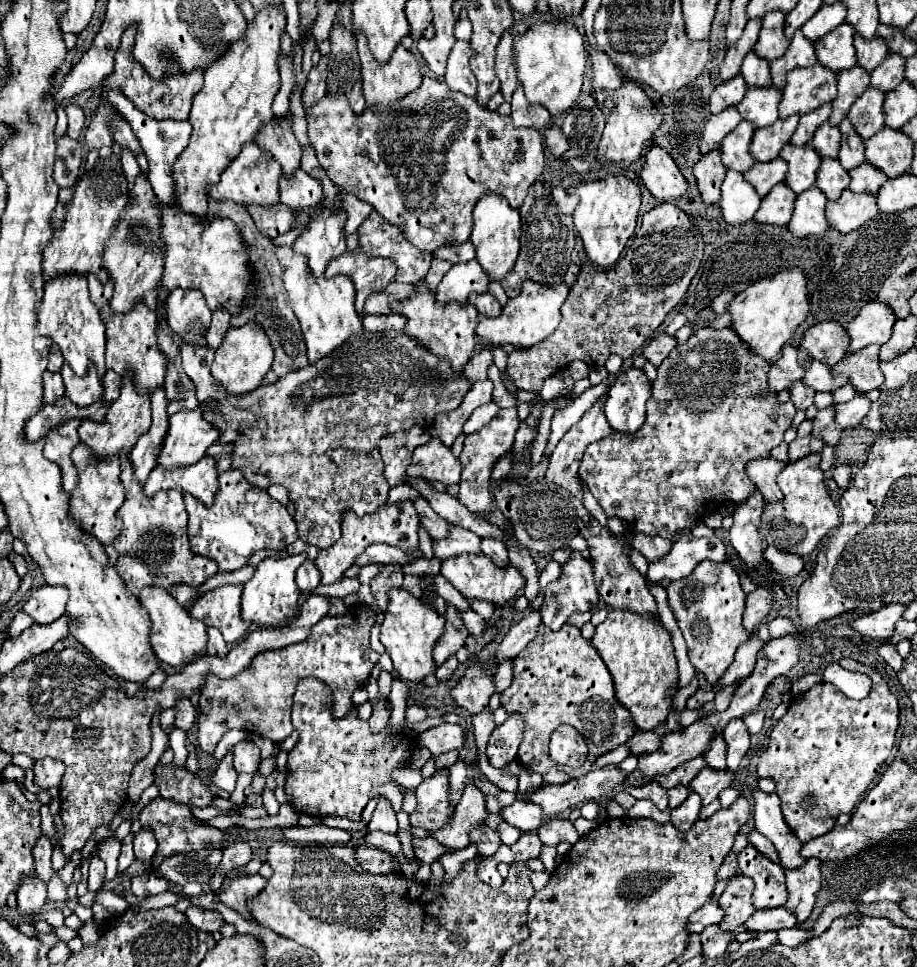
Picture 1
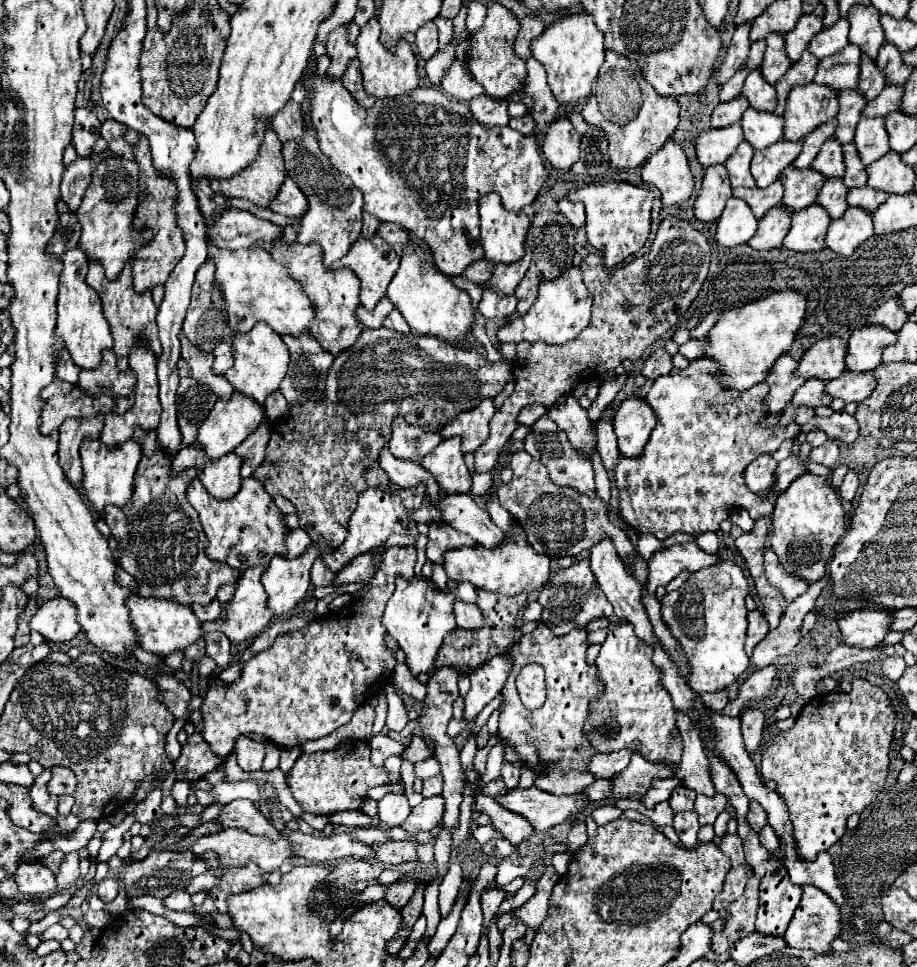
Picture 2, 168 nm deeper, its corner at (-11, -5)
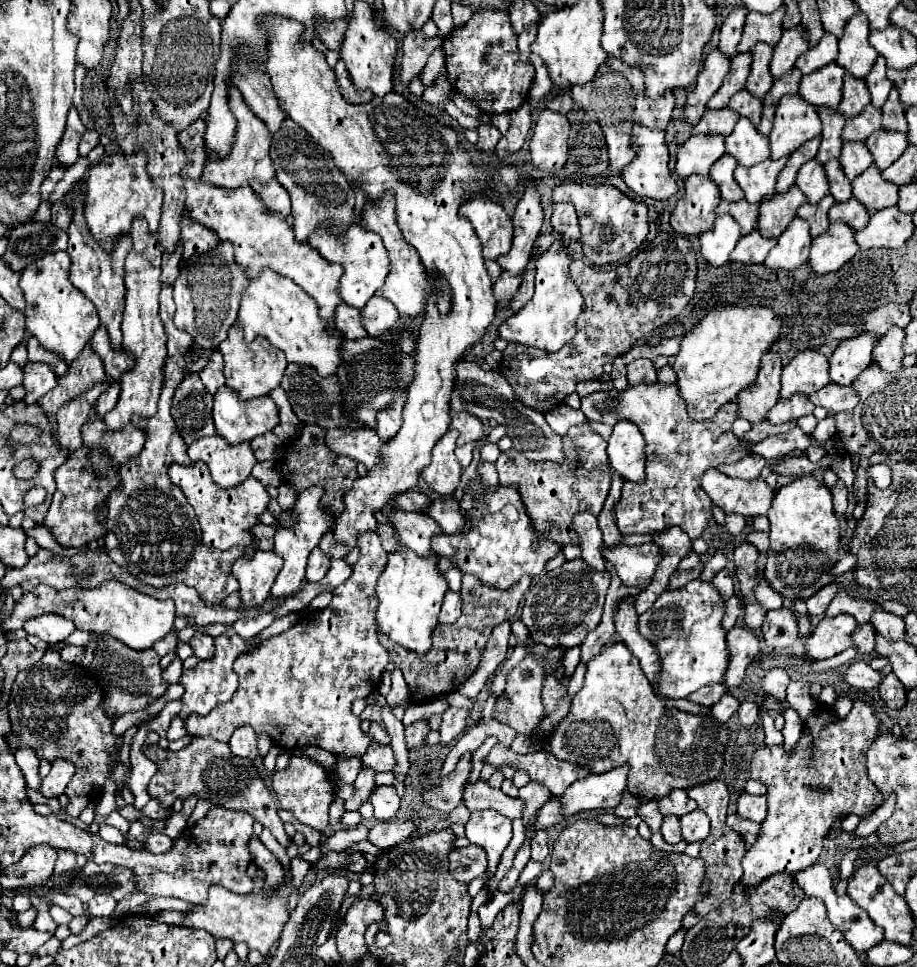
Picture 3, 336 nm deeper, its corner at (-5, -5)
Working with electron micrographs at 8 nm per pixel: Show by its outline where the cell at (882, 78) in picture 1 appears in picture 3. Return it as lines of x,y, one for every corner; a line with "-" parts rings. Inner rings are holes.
869,105
861,115
857,115
857,119
849,119
849,123
841,133
841,139
843,143
865,141
877,129
881,129
881,109
875,109

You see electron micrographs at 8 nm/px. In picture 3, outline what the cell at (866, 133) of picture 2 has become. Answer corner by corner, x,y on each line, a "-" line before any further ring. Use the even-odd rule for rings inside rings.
845,143
839,165
849,181
853,181
857,175
861,175
869,165
873,163
873,155
865,151
865,143

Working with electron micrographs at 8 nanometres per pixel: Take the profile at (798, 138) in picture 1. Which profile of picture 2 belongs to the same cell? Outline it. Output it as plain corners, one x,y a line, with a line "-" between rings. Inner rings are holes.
837,119
827,121
827,123
823,123
821,127
817,127
815,131
811,131
811,133
803,139
803,149
801,149
801,153
799,153
799,157
795,159
793,165
799,167
799,169
809,167
809,165
813,163
815,155
819,153
821,145
835,133
835,127
837,127

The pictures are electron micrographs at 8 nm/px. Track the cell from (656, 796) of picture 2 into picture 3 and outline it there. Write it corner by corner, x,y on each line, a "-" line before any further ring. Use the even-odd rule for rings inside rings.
625,791
623,793
623,799
621,799
621,803
613,809
613,815
615,817
619,817
619,819
629,819
629,817
635,817
635,811
637,811
637,799
633,799
631,795
629,795
629,791

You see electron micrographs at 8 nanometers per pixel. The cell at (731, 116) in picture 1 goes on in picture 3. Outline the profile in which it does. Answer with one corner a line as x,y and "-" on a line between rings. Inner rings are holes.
695,135
689,137
677,151
675,171
679,177
709,175
709,167
725,153
725,137
721,135

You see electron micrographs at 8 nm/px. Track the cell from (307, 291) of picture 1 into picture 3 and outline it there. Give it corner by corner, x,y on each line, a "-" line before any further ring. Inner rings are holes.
185,181
187,203
185,209
189,217
203,227
217,233
221,241
229,241
235,247
235,261
249,277
257,277
263,269
275,269
279,275
289,277
307,295
311,295
319,307
319,315
333,315
341,297
337,295
337,283
341,279
341,265
325,261
307,243
295,239
293,229
285,223
281,215
269,213
259,195
245,183
237,189
213,187
205,181

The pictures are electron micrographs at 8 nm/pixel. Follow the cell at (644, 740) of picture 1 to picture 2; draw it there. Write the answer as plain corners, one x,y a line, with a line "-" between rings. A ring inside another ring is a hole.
635,747
621,749
621,751
615,751
615,753
597,753
591,759
589,773
593,773
599,779
607,779
615,773
621,773
629,765
633,753
635,753

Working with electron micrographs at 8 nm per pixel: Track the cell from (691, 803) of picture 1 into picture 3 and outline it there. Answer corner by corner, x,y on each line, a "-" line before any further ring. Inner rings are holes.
669,815
663,819
663,827
661,827
661,835
667,843
677,845
681,841
681,827
679,827
679,819

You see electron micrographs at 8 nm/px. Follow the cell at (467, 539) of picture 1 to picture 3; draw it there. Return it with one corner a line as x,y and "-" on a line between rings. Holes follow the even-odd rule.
393,507
387,513
387,521
397,531
399,541
421,557
431,553
431,539
433,539
433,535
441,533
439,525
433,519
429,519
427,515
417,513
417,511
409,513
409,511
401,511
401,509

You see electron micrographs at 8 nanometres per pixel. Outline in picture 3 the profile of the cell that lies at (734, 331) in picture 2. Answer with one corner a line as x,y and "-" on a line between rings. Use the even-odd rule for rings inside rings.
725,307
709,311
699,325
683,337
673,369
677,373
675,385
693,421
711,419
721,405
737,397
737,391
743,391
753,383
763,353
767,353
779,337
779,327
781,319
777,319
771,309

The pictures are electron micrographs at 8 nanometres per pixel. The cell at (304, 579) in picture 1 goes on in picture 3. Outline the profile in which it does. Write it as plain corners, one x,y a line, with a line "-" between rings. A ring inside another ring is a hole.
315,547
309,555
309,563
307,563
307,573
305,573
305,579
307,581
321,581
325,577
329,569
329,557
319,549

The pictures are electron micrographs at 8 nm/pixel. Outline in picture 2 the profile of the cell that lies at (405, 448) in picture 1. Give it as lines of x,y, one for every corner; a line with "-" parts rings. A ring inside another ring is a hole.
395,419
395,423
391,425
393,433
391,433
391,441
389,441
389,449
393,453
393,457
401,459
401,461
413,461
413,463
421,463
421,459
431,453
443,439
439,433
427,433
417,425
409,425
403,419

